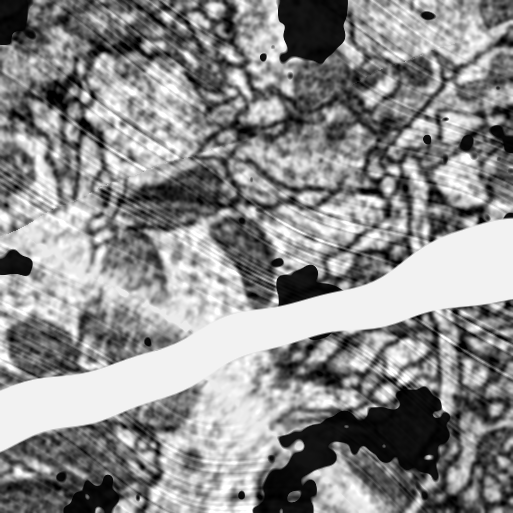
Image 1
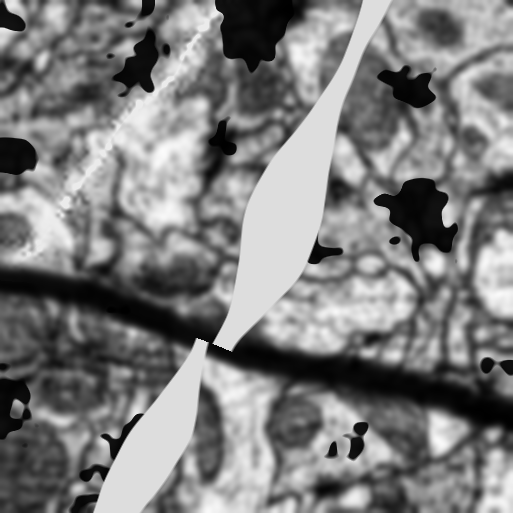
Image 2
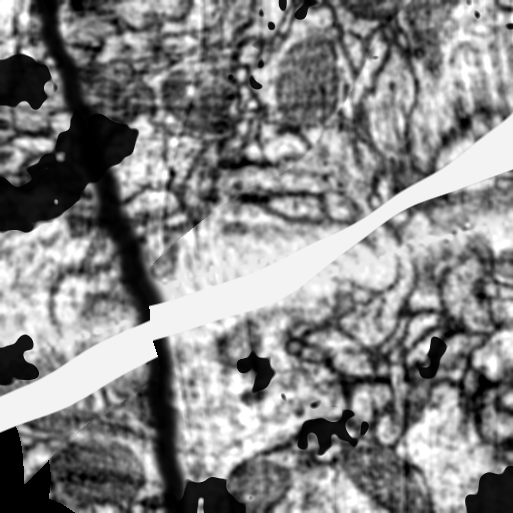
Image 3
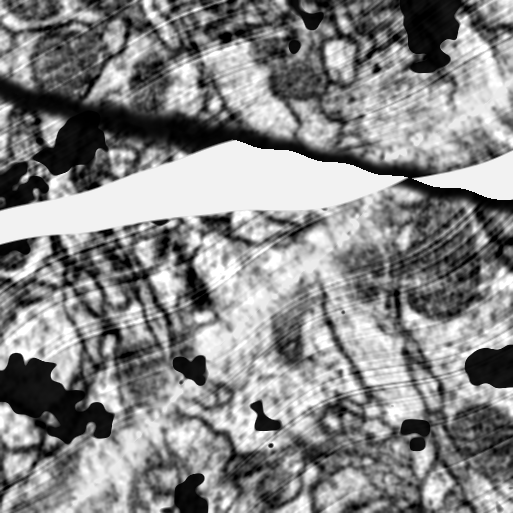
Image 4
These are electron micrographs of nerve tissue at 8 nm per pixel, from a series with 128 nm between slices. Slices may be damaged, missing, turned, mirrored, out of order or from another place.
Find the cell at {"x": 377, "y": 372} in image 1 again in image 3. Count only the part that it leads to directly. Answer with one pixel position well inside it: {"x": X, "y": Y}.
{"x": 366, "y": 399}

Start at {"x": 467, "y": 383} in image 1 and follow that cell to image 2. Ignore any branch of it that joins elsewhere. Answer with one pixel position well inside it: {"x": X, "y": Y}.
{"x": 459, "y": 355}

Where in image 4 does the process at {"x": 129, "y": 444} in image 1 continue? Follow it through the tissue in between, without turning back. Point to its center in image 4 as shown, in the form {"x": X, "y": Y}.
{"x": 367, "y": 431}

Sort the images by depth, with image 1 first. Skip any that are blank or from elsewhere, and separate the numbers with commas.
1, 2, 3, 4

